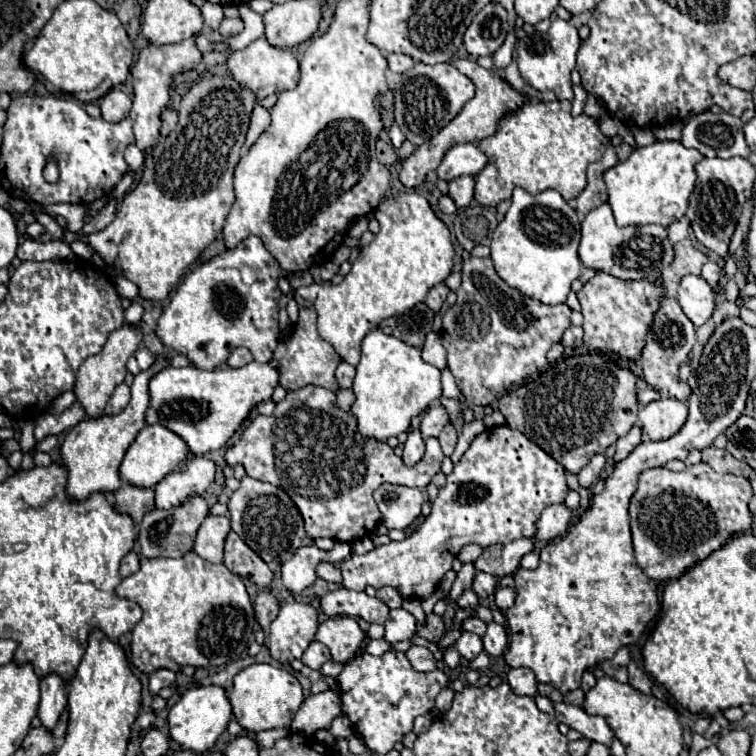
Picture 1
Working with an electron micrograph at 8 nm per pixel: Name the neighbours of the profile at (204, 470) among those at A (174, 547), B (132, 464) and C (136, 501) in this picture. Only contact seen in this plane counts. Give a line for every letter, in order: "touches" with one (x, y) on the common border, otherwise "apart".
A: touches (177, 506)
B: touches (164, 476)
C: touches (153, 497)

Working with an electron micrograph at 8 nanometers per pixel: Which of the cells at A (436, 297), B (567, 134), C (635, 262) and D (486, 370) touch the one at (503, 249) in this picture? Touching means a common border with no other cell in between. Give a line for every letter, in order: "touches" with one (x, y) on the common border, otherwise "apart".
A: apart
B: touches (538, 192)
C: touches (578, 246)
D: touches (519, 290)

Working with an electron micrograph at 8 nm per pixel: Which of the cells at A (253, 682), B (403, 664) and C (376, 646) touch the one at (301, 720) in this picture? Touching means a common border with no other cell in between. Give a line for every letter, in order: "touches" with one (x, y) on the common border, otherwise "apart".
A: touches (296, 712)
B: touches (341, 701)
C: apart

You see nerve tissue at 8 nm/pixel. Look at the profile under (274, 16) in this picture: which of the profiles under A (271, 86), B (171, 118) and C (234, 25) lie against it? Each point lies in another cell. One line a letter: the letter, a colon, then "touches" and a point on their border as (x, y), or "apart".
A: touches (277, 46)
B: apart
C: apart

